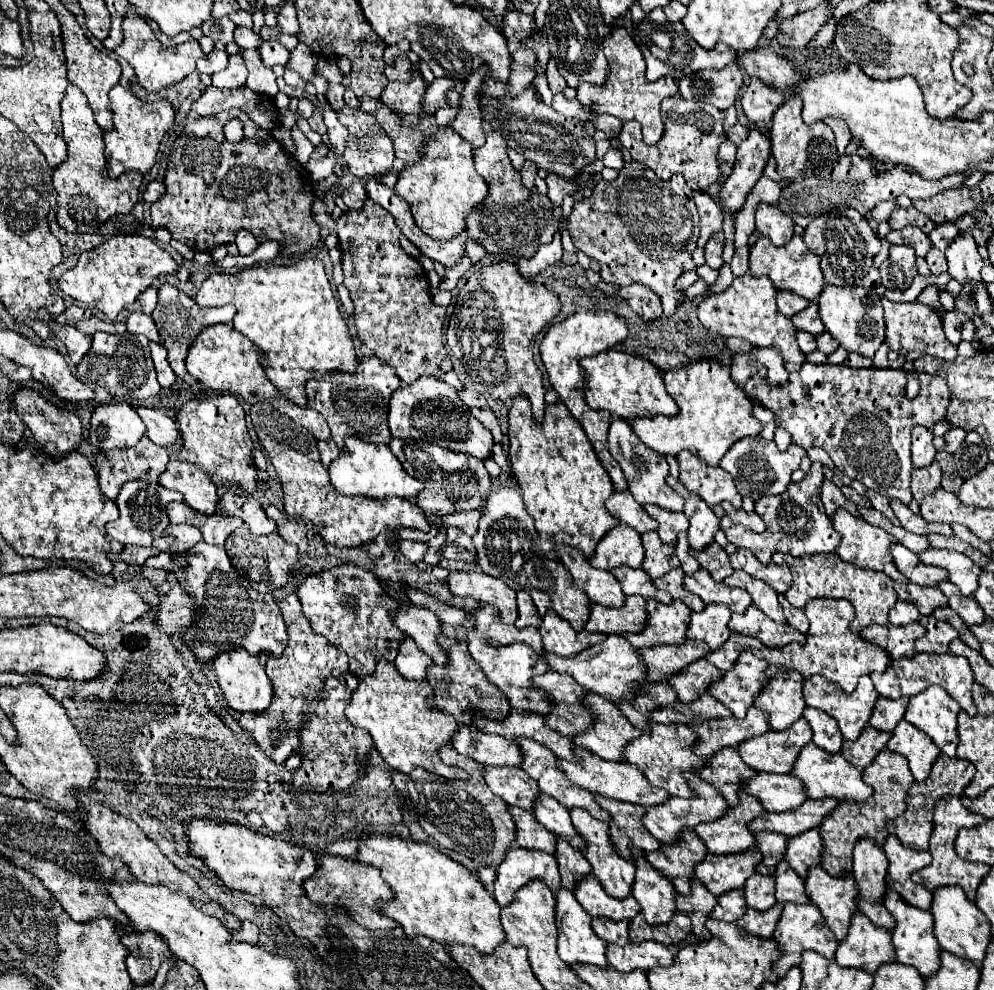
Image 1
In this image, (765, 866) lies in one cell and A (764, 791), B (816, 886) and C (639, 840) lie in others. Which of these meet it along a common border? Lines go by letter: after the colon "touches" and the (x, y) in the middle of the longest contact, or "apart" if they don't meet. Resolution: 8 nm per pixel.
A: apart
B: apart
C: apart

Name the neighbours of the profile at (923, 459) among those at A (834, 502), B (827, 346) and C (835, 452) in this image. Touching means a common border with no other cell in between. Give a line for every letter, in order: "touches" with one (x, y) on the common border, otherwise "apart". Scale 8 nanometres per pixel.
A: apart
B: apart
C: touches (911, 439)

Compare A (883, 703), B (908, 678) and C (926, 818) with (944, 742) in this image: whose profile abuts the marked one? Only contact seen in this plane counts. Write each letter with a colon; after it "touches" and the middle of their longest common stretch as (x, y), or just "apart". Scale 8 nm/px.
A: touches (906, 707)
B: touches (944, 690)
C: touches (948, 756)

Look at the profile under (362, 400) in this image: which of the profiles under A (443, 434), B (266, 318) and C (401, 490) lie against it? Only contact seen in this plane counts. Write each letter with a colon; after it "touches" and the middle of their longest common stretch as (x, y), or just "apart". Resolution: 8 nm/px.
A: touches (387, 412)
B: touches (326, 373)
C: touches (362, 440)

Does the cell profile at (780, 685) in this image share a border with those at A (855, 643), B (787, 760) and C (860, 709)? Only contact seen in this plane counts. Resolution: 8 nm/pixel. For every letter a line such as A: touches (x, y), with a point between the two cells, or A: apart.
A: touches (794, 670)
B: touches (788, 727)
C: touches (802, 693)

